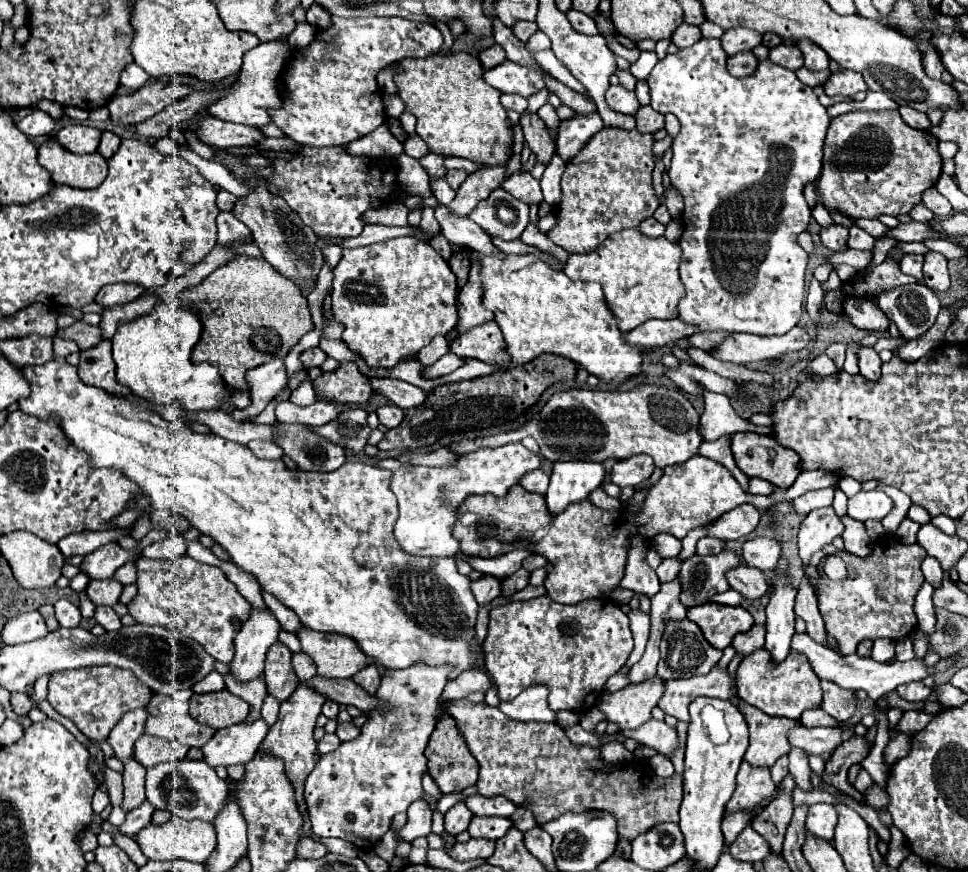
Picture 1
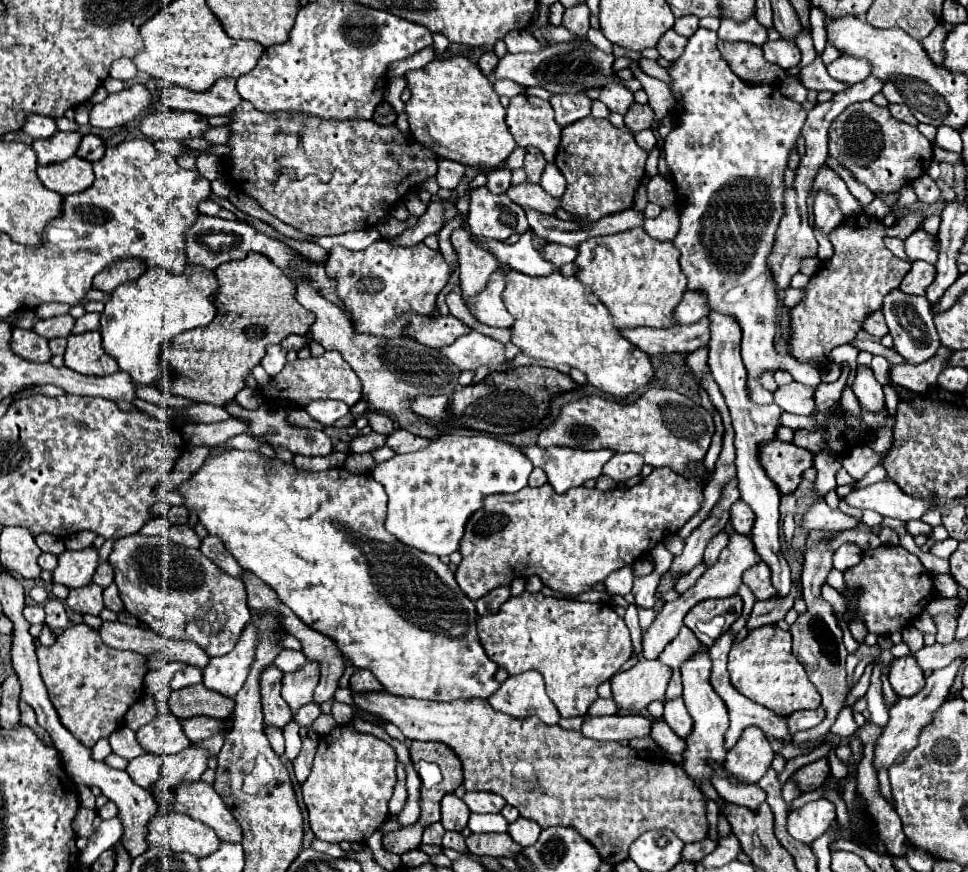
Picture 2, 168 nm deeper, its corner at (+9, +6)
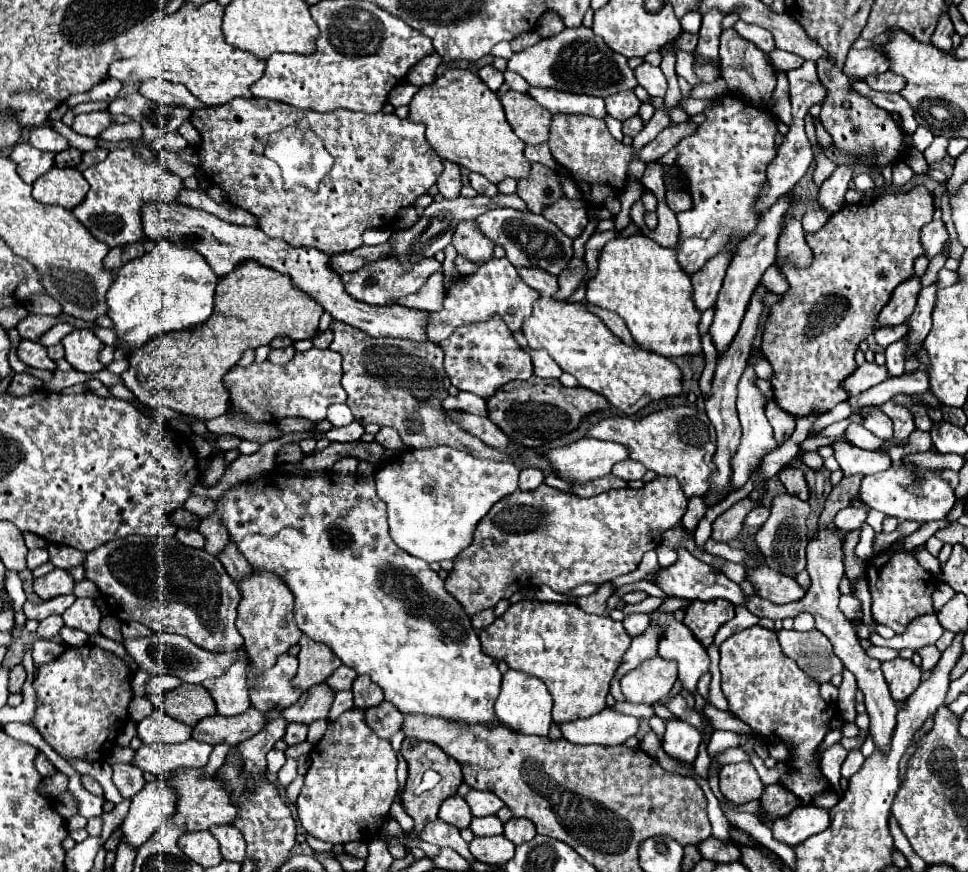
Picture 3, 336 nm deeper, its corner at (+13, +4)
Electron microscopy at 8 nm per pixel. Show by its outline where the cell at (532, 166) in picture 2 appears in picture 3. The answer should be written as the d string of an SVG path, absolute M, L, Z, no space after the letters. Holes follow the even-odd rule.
M533 164L529 180L517 182L517 194L533 214L543 214L549 204L555 204L565 196L557 172L543 164Z

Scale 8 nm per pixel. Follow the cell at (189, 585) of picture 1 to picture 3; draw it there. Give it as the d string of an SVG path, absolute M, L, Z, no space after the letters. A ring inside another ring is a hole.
M127 536L103 544L89 552L83 560L85 578L91 580L99 592L107 598L113 614L121 622L141 622L153 632L173 632L189 638L193 644L209 652L235 652L243 646L243 636L235 628L235 616L239 606L239 590L235 582L225 572L223 564L205 550L189 548L175 538L155 538L155 536Z

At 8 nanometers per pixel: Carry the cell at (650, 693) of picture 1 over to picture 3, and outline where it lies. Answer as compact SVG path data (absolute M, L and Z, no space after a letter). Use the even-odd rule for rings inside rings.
M655 656L655 658L649 658L649 660L641 662L635 670L627 672L621 678L621 690L623 690L625 698L627 698L627 702L655 704L655 702L659 702L661 698L665 698L669 694L669 690L673 688L675 680L677 680L677 662L663 660L661 656Z

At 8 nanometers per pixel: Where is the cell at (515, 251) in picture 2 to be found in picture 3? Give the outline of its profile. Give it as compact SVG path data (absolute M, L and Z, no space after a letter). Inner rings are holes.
M519 268L517 270L521 274L521 278L535 290L543 292L545 296L553 296L559 290L559 282L555 276L551 276L549 272L537 270L537 268Z

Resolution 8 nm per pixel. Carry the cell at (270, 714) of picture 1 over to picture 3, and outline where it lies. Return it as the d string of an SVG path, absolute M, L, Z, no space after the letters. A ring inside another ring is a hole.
M271 750L269 754L267 754L267 762L269 762L269 766L267 766L267 772L271 774L269 776L269 780L275 780L275 776L273 774L277 774L279 770L281 770L281 766L285 764L285 754L281 752L281 750Z

